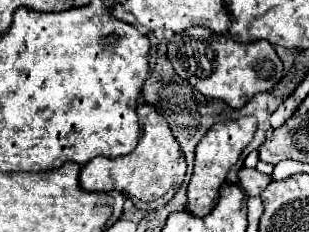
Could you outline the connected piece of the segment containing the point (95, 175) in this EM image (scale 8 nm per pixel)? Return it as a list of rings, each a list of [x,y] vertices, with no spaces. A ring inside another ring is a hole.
[[[141,104],[137,108],[137,114],[139,114],[139,126],[141,126],[137,148],[131,154],[117,156],[117,158],[105,158],[105,156],[93,158],[81,168],[79,182],[85,190],[91,190],[91,192],[119,190],[127,198],[131,198],[137,208],[157,210],[159,206],[165,206],[183,184],[187,162],[183,158],[181,146],[175,140],[171,128],[167,126],[165,118],[157,112],[153,104]]]

